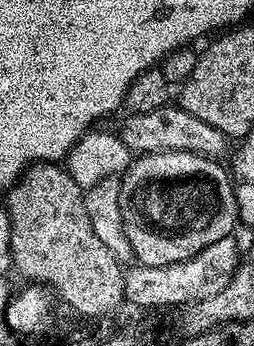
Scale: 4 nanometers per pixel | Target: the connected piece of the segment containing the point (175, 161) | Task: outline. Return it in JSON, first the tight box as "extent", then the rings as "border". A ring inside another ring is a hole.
{"extent":[120,151,238,265],"border":[[[150,151],[140,153],[129,162],[128,170],[123,176],[123,195],[120,199],[120,206],[123,208],[125,235],[130,243],[135,262],[140,265],[174,265],[174,261],[186,261],[206,245],[214,245],[214,241],[222,241],[222,237],[232,235],[238,226],[238,212],[236,209],[236,189],[232,186],[229,172],[223,162],[209,159],[207,155],[199,155],[193,151]]]}

